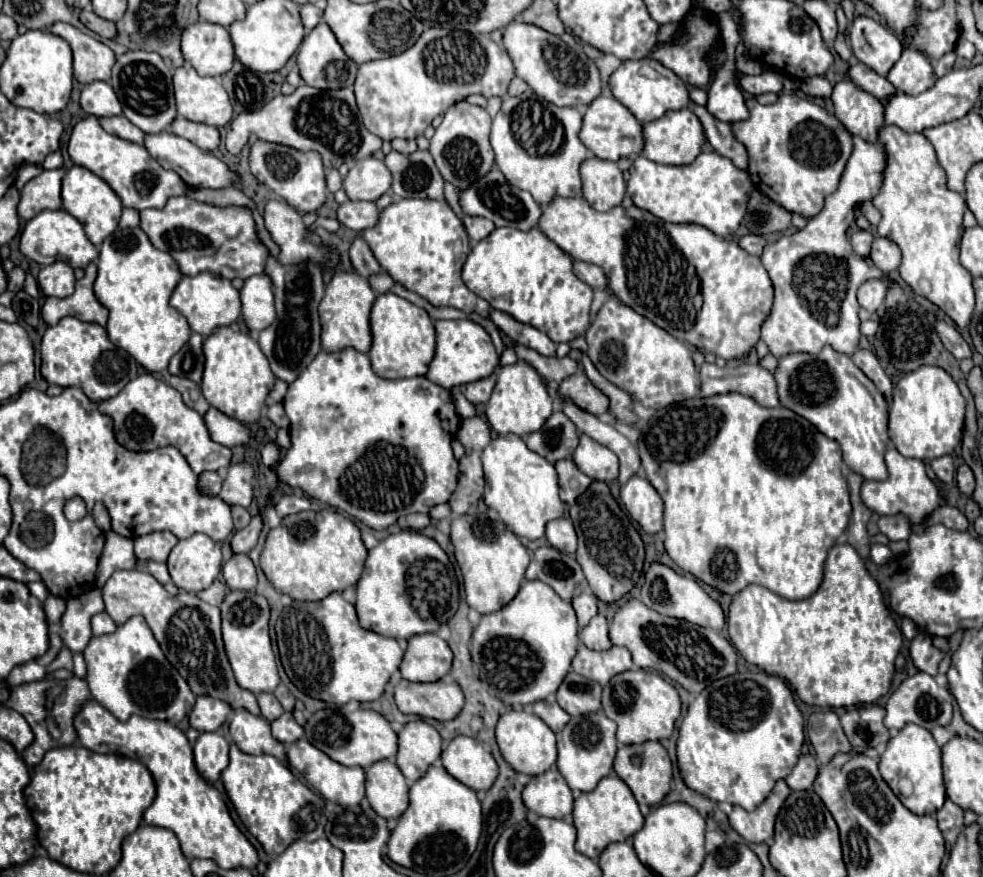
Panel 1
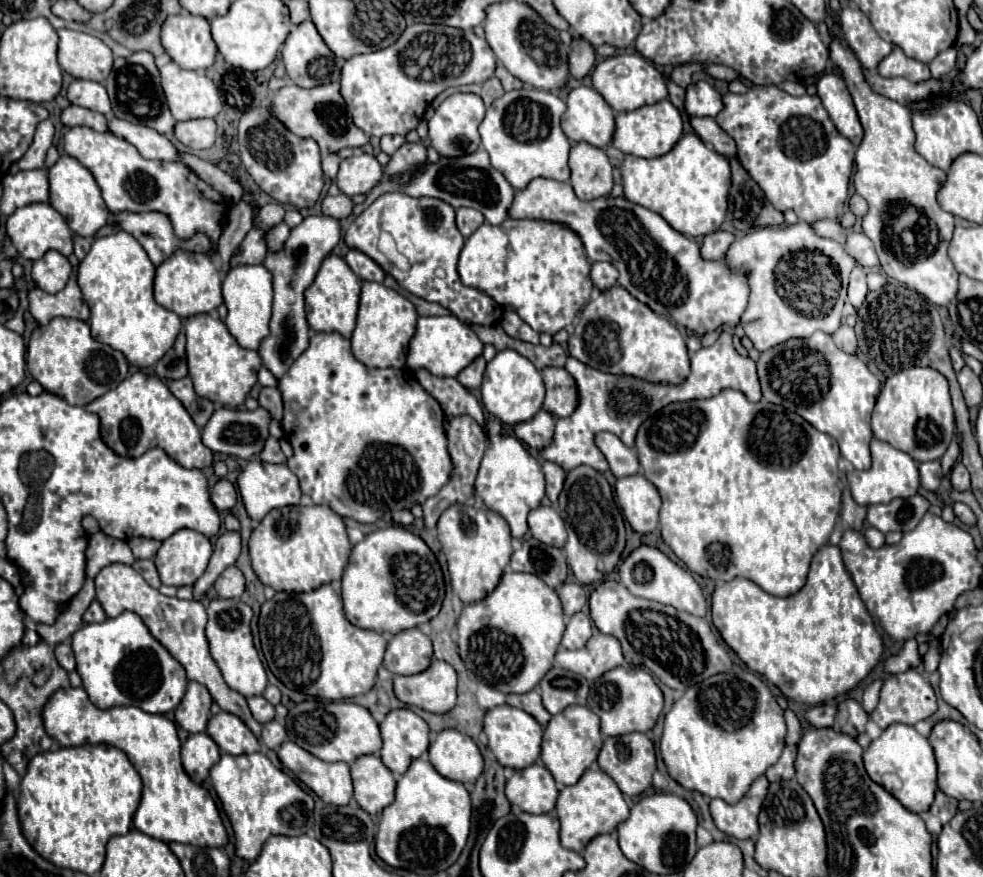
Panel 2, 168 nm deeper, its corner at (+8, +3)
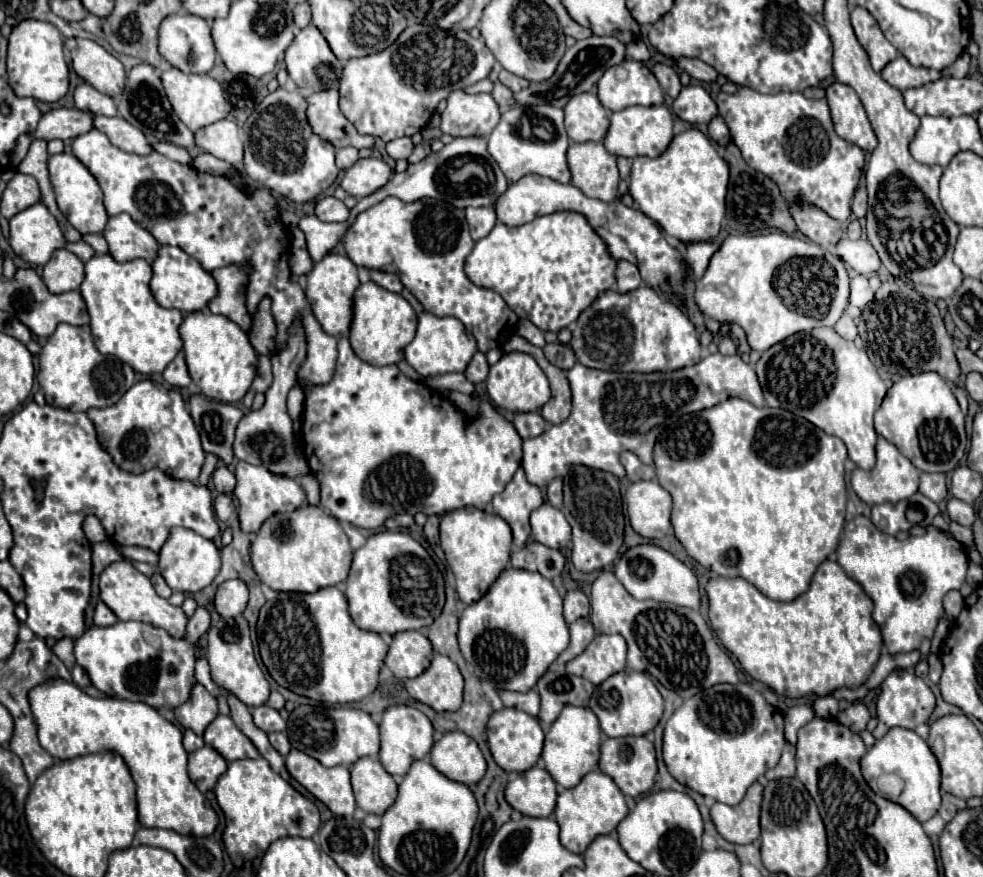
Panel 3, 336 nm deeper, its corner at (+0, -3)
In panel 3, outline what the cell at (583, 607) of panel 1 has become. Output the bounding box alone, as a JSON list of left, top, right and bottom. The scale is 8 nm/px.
[565,590,591,624]

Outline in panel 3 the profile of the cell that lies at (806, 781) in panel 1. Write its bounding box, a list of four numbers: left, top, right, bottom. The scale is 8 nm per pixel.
[765,742,795,780]

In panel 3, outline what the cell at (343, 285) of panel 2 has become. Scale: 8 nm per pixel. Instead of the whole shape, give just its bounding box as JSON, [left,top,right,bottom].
[305,254,359,336]

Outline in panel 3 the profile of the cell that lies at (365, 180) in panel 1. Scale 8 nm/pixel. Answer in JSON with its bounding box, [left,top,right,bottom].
[341,158,393,198]

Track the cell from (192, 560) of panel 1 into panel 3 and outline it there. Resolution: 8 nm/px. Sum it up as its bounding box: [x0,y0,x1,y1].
[159,528,221,592]

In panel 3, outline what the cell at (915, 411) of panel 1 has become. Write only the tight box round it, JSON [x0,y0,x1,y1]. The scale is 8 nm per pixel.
[875,372,965,472]

